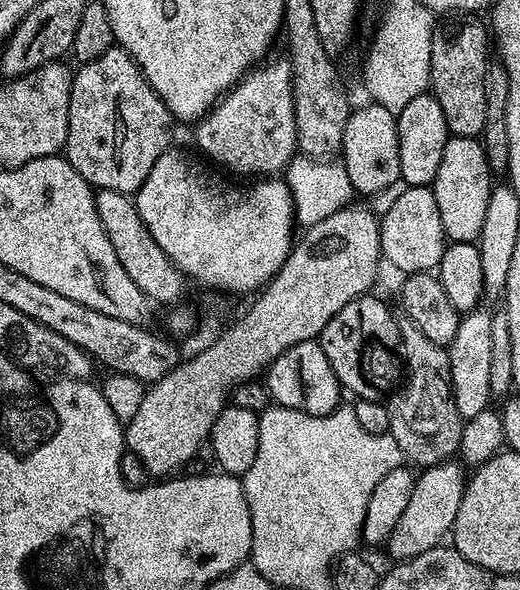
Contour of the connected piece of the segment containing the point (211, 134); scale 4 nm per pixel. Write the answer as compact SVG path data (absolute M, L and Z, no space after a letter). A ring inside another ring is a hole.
M267 58L247 73L208 114L197 120L194 139L211 164L219 163L238 175L274 177L285 172L294 158L298 146L292 85L294 70L290 68L289 58L274 58Z

